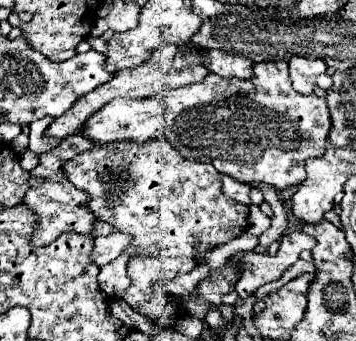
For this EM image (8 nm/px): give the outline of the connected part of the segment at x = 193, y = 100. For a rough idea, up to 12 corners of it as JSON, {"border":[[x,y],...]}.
{"border":[[287,62],[253,78],[117,98],[97,144],[165,136],[189,160],[275,190],[325,152],[325,96]]}

